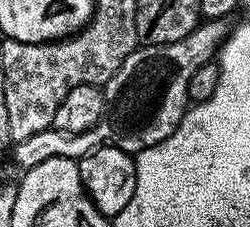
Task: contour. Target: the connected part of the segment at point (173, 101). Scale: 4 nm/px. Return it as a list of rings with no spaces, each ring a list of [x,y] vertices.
[[[225,19],[202,20],[191,35],[175,43],[142,44],[134,49],[127,59],[123,59],[123,67],[119,67],[103,87],[107,102],[103,120],[91,131],[79,135],[67,135],[52,127],[39,131],[39,135],[31,135],[31,139],[23,143],[24,168],[30,169],[52,157],[80,159],[102,145],[114,145],[125,153],[136,155],[170,137],[177,130],[177,124],[185,118],[190,104],[187,83],[191,83],[191,75],[214,60],[230,28],[230,22]]]

